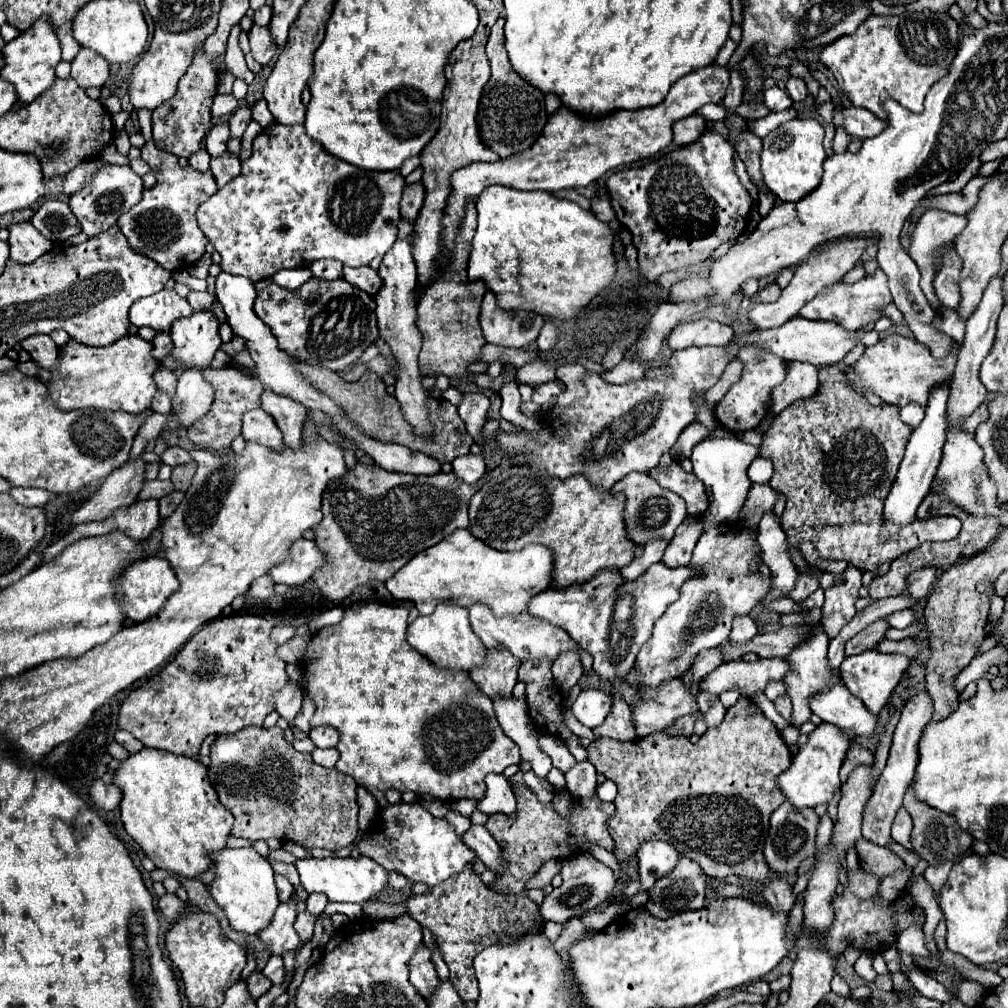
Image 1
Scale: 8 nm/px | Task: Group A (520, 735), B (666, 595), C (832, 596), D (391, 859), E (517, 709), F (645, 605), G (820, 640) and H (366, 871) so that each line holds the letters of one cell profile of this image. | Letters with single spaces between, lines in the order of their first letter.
A E
B F
C
D
G
H

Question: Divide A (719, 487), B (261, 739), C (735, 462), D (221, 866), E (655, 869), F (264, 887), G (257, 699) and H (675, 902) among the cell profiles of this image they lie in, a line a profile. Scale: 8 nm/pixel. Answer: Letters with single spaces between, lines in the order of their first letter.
A C
B
D F
E
G
H

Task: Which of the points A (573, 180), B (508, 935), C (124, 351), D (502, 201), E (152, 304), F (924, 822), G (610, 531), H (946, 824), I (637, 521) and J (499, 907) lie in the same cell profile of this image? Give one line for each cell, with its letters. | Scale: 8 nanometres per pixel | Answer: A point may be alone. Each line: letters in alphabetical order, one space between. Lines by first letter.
A
B J
C
D
E
F H
G
I

